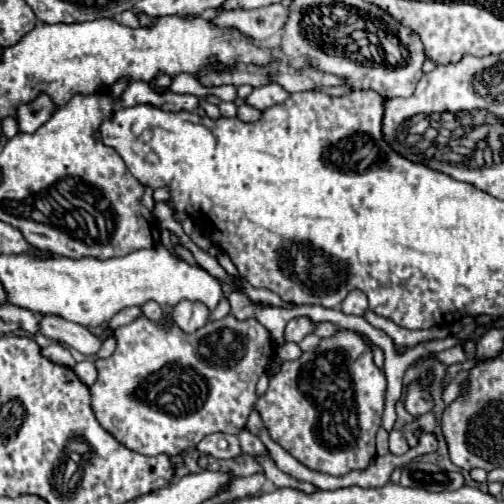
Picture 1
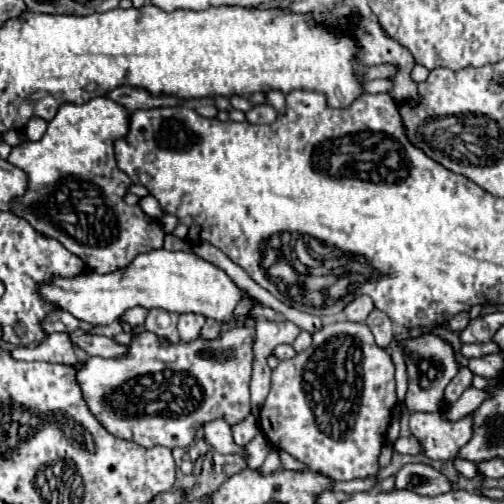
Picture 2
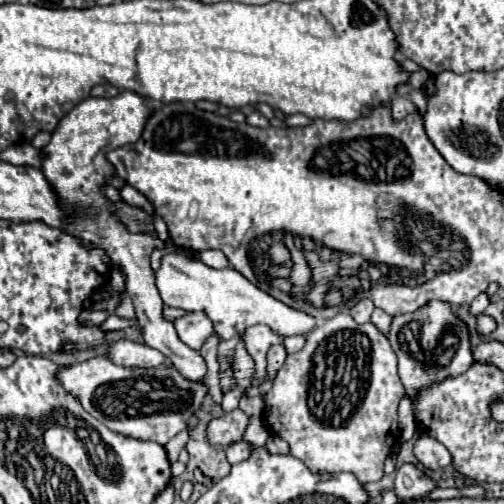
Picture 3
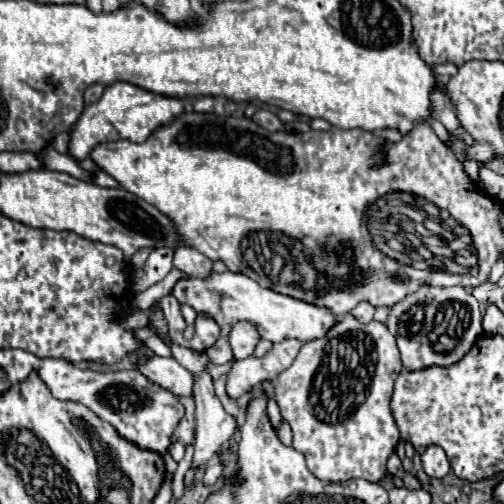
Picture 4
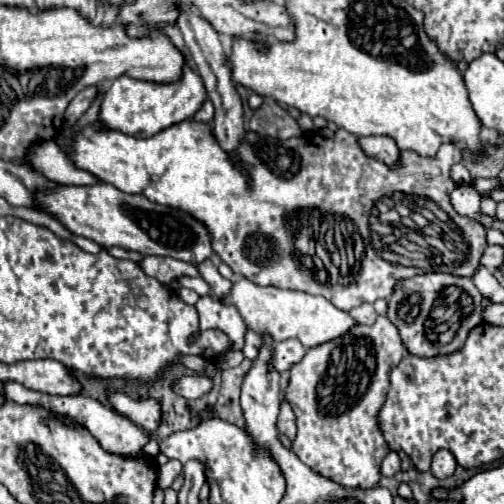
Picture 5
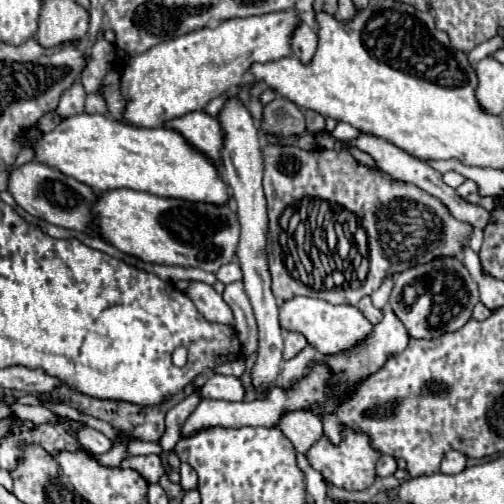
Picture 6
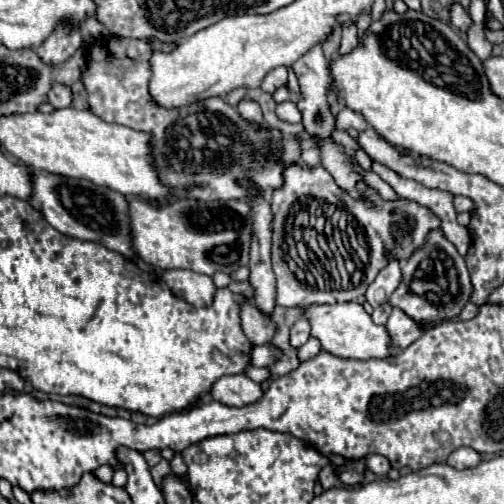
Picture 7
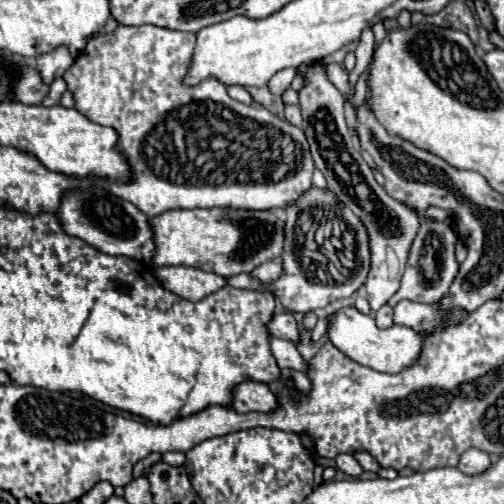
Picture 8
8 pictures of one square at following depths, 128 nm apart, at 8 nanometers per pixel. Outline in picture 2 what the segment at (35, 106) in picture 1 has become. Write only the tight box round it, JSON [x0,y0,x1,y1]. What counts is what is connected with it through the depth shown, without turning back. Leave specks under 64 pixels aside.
[26,118,46,140]

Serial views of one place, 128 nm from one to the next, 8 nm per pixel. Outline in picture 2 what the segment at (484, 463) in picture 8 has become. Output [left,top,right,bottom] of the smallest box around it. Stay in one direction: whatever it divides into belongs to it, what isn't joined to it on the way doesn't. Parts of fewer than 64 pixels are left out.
[394,438,478,478]

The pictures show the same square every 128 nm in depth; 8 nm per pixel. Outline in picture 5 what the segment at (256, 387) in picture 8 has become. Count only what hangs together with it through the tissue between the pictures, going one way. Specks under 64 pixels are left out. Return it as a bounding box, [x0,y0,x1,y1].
[174,376,212,400]

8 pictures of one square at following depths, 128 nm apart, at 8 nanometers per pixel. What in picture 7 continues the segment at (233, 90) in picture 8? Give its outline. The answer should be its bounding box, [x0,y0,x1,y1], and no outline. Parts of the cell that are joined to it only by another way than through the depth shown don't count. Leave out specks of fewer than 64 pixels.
[236,100,264,126]

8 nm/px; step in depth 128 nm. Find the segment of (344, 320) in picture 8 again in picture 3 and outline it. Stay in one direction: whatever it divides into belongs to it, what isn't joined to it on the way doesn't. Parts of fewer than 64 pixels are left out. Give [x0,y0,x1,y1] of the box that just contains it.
[156,254,316,340]

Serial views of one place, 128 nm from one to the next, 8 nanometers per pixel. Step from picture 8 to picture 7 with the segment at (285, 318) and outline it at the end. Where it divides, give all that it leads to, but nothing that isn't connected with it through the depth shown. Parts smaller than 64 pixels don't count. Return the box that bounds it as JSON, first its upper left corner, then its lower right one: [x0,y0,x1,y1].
[242,300,278,346]

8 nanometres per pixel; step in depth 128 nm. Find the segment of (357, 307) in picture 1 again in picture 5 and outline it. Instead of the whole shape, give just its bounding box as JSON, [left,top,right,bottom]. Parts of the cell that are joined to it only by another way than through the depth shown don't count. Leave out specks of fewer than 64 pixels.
[350,304,378,324]

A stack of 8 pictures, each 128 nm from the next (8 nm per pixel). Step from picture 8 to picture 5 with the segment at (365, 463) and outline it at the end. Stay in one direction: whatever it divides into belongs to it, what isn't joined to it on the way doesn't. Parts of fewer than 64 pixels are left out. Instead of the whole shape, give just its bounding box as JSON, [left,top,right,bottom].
[380,452,400,476]

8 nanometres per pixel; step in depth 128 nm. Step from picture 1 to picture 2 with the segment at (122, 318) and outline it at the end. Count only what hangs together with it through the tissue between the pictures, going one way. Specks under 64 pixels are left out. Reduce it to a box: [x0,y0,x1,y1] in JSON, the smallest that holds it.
[124,308,148,326]

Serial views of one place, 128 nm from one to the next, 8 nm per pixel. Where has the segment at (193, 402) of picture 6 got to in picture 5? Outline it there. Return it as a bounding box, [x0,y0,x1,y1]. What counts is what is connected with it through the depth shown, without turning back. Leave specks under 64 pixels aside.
[4,382,150,458]

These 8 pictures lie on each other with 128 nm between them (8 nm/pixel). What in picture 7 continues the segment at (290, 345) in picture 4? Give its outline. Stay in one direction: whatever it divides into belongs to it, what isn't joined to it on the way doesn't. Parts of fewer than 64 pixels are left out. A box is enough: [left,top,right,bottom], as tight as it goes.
[290,318,310,348]

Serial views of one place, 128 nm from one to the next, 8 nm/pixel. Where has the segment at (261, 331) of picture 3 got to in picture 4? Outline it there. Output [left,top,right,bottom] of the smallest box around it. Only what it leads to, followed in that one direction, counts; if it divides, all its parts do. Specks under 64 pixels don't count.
[228,322,260,360]

